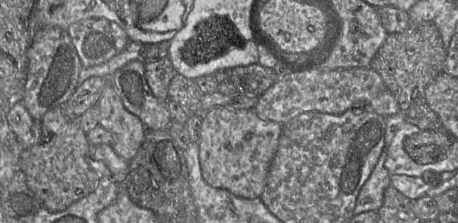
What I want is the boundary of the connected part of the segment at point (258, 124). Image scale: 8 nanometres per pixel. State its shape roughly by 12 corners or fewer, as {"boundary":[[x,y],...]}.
{"boundary":[[253,109],[205,112],[204,181],[260,198],[282,126]]}

